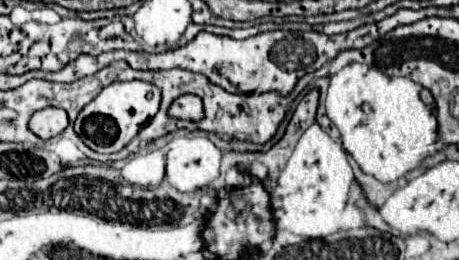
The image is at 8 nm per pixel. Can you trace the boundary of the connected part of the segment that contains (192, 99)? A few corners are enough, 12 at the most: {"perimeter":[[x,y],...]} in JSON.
{"perimeter":[[196,95],[178,97],[170,115],[186,121],[204,117],[202,99]]}

